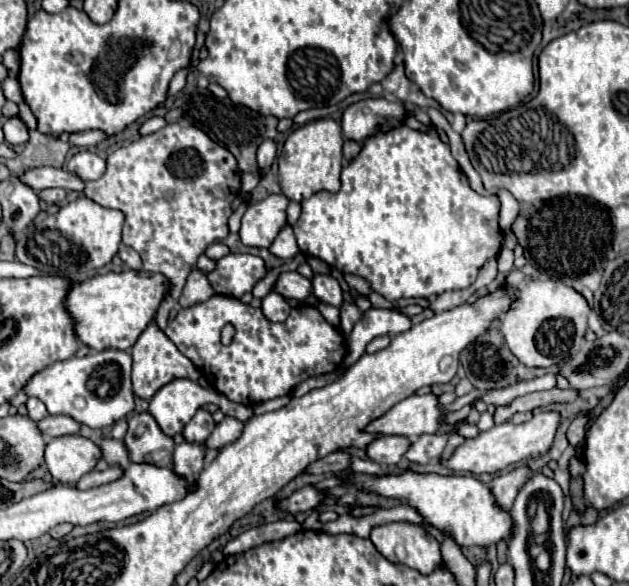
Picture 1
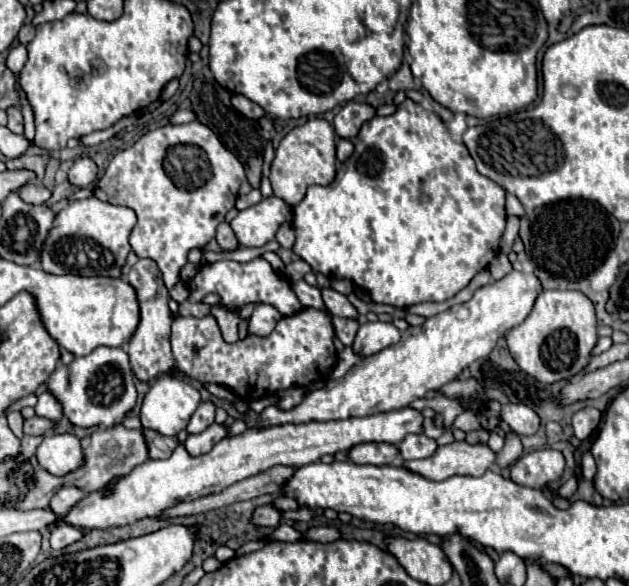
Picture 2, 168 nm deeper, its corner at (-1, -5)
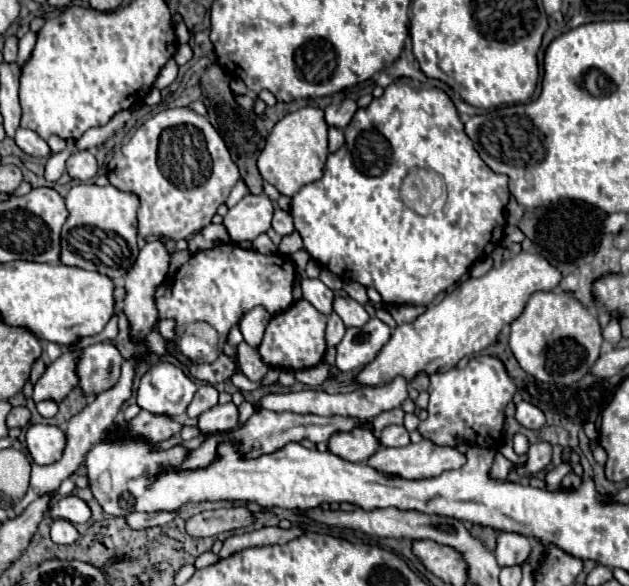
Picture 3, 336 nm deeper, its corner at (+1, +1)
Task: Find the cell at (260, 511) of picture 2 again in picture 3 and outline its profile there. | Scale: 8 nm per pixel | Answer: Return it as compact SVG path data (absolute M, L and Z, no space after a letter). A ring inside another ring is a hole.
M245 506L221 508L211 512L201 512L187 522L187 532L191 536L217 536L227 530L245 528L255 522L255 516Z

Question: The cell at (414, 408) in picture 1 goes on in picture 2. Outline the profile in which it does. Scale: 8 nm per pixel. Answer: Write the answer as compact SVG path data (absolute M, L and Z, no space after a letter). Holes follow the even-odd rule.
M413 408L393 410L371 414L363 418L347 418L347 420L329 420L329 422L305 422L305 424L281 424L267 428L247 428L243 434L225 436L209 454L191 456L183 444L179 444L171 458L167 460L147 460L141 466L133 468L131 474L123 476L115 492L105 496L101 492L87 494L81 502L77 502L69 514L67 522L73 526L105 530L111 526L125 526L141 520L145 516L157 516L169 506L179 502L197 500L223 488L255 476L263 470L269 470L277 464L281 466L305 466L317 462L323 454L335 454L339 450L349 450L361 442L387 442L399 444L407 434L419 434L423 426L423 414Z

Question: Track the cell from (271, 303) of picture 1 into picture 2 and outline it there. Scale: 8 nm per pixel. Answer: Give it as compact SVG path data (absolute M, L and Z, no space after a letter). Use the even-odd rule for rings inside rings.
M257 304L251 318L249 318L247 332L253 336L267 336L273 332L273 328L279 320L281 320L281 314L273 306Z

